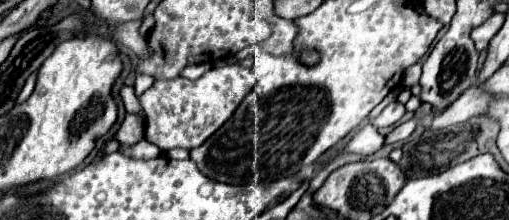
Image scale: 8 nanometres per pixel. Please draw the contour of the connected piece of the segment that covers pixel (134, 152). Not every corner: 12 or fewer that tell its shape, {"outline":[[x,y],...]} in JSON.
{"outline":[[145,138],[121,152],[129,158],[157,158],[161,150]]}

